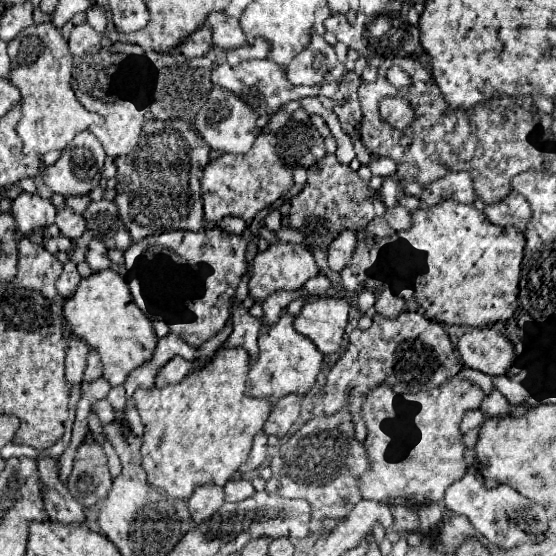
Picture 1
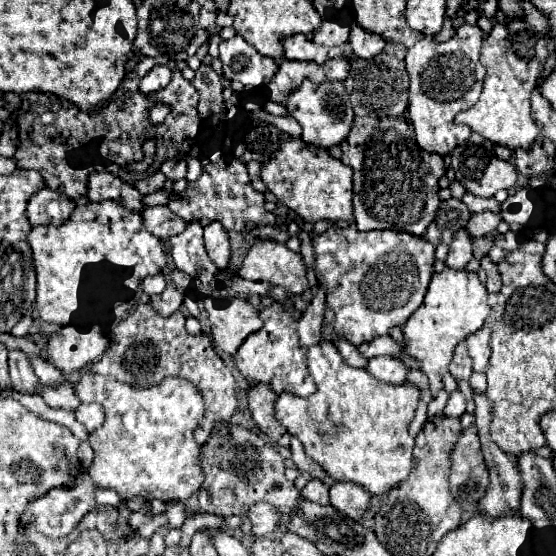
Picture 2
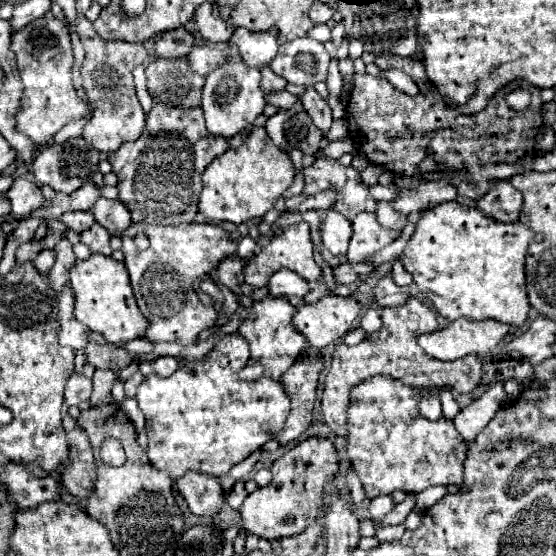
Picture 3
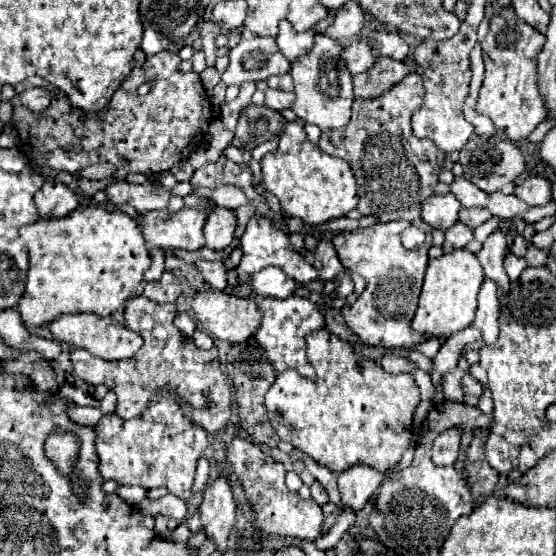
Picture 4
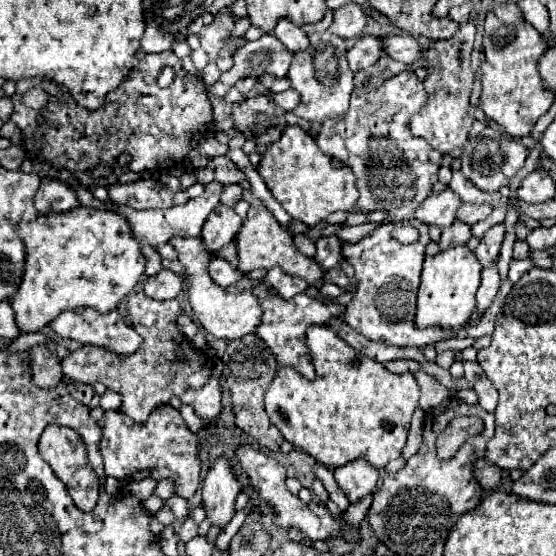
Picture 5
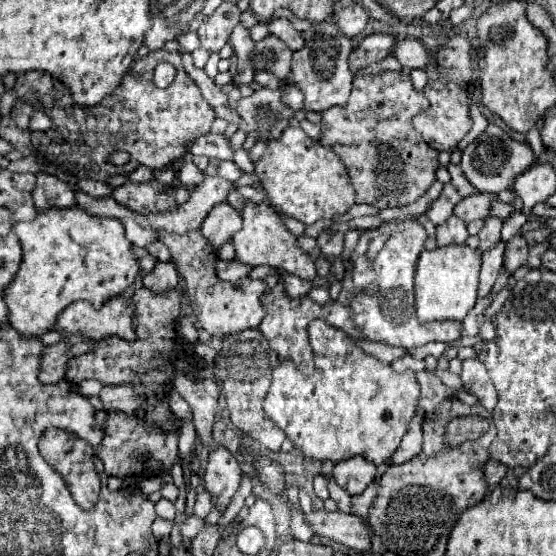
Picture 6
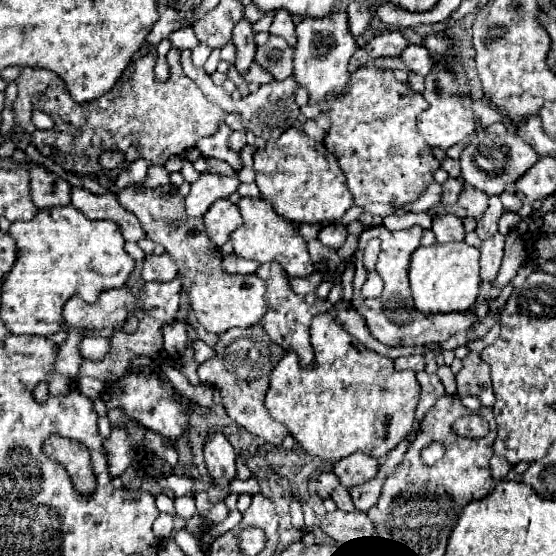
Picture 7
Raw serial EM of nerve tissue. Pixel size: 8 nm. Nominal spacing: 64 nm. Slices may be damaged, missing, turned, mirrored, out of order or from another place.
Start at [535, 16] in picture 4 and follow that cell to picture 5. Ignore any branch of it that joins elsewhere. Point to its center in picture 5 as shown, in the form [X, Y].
[535, 12]

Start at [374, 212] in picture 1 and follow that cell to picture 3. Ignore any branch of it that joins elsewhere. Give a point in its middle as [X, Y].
[352, 196]

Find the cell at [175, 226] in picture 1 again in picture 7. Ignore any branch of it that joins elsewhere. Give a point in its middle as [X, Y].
[374, 132]

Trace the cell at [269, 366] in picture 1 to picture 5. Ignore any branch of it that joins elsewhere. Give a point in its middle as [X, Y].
[284, 322]

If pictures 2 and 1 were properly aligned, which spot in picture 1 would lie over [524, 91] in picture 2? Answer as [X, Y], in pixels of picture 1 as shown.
[31, 91]

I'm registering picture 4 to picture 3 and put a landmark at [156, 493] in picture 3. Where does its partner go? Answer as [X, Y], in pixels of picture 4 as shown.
[399, 493]

